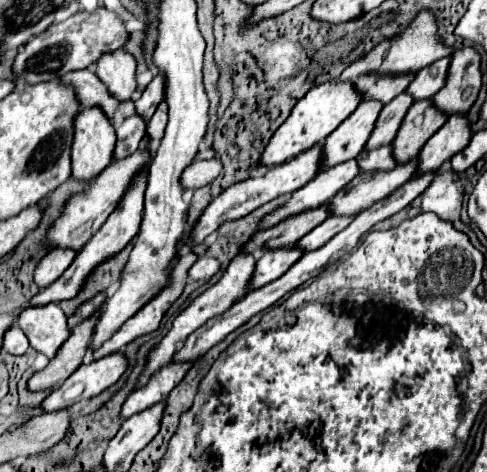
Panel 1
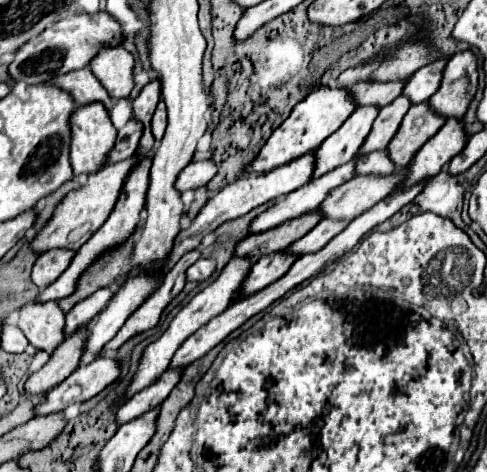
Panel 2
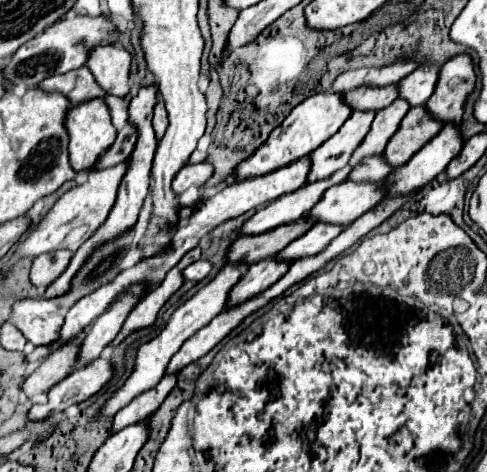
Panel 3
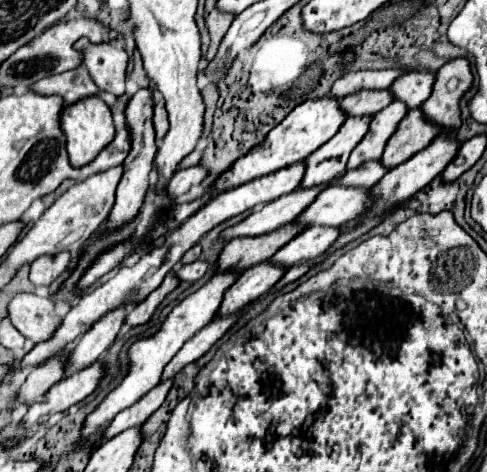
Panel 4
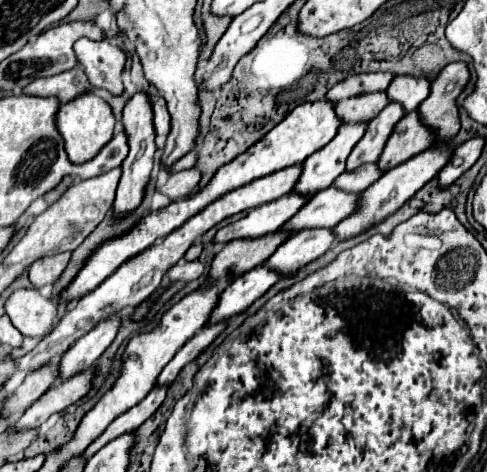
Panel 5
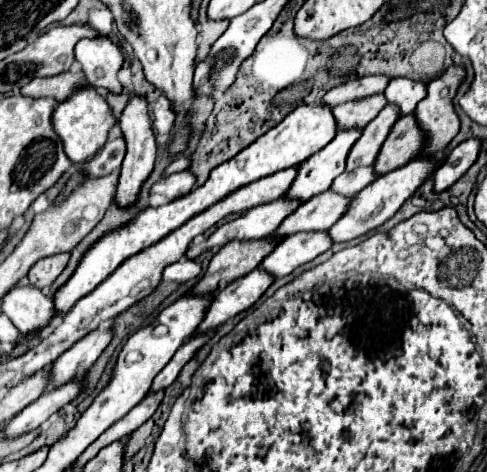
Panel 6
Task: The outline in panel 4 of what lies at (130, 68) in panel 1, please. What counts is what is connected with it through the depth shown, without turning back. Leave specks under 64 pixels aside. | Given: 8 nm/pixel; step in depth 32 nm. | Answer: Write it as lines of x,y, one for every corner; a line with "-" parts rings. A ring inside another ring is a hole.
80,40
76,48
84,52
84,66
92,72
92,80
96,80
100,90
114,96
122,96
126,92
126,68
130,62
126,50
112,44
88,44
88,40

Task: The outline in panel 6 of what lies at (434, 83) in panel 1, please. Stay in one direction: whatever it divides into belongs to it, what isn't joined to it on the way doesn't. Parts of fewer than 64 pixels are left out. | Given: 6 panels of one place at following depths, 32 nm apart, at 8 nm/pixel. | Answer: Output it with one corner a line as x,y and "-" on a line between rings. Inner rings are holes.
392,78
384,90
386,100
400,108
400,114
412,114
418,102
426,96
426,82
416,82
410,78

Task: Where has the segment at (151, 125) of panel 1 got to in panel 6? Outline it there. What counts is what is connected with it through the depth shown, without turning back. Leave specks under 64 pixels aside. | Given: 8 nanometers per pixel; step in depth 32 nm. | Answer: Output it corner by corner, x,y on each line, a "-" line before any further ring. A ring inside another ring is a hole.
160,96
154,104
154,128
160,136
168,136
172,132
172,110
164,96

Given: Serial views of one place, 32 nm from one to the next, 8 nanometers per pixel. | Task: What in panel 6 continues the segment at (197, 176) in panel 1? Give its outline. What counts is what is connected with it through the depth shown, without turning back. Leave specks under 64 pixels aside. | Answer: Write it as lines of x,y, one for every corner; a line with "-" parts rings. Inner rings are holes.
190,170
178,172
178,174
170,174
166,180
156,182
150,190
150,194
162,194
168,200
176,200
180,196
186,196
196,184
196,176

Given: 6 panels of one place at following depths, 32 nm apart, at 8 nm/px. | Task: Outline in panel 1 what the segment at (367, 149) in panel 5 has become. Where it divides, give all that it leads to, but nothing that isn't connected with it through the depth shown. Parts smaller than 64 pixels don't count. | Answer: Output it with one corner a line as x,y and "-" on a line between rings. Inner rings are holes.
402,92
394,100
390,100
378,116
376,132
372,132
368,140
368,148
376,148
376,144
390,144
396,138
396,132
412,104
414,104
414,98
408,96
408,92

